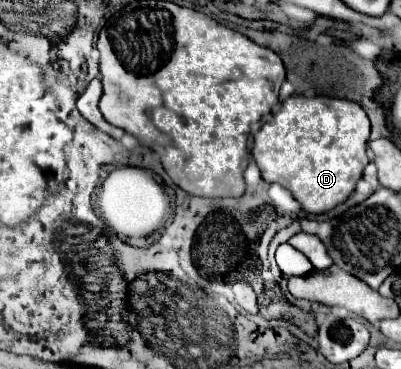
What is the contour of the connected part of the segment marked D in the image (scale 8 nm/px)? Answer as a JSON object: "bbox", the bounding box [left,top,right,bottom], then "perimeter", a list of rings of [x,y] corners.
{"bbox":[252,96,370,214],"perimeter":[[[290,96],[282,102],[274,118],[266,122],[254,136],[252,154],[266,182],[278,182],[284,188],[288,188],[306,212],[324,214],[334,210],[338,204],[344,204],[348,196],[354,192],[356,182],[362,178],[364,166],[368,164],[366,158],[368,136],[370,136],[370,120],[360,104],[328,96],[314,96],[314,98]]]}

